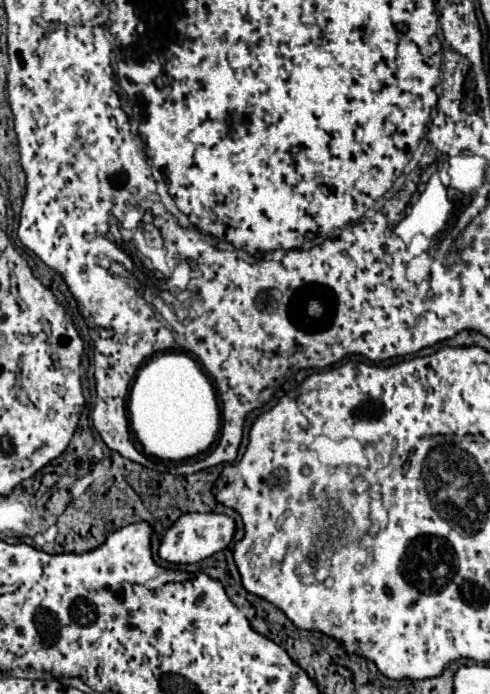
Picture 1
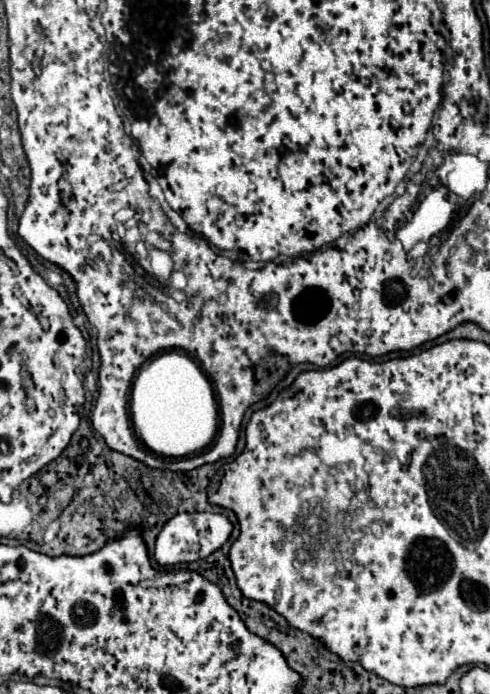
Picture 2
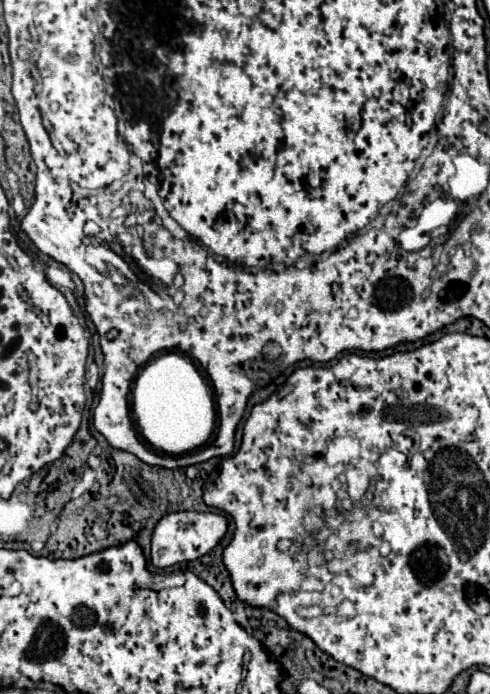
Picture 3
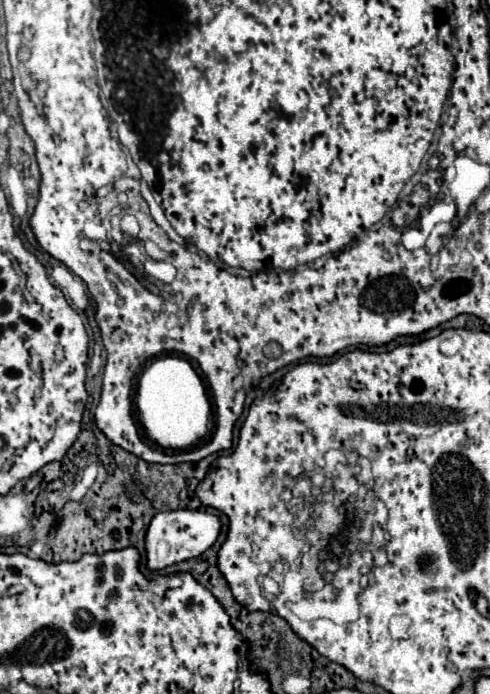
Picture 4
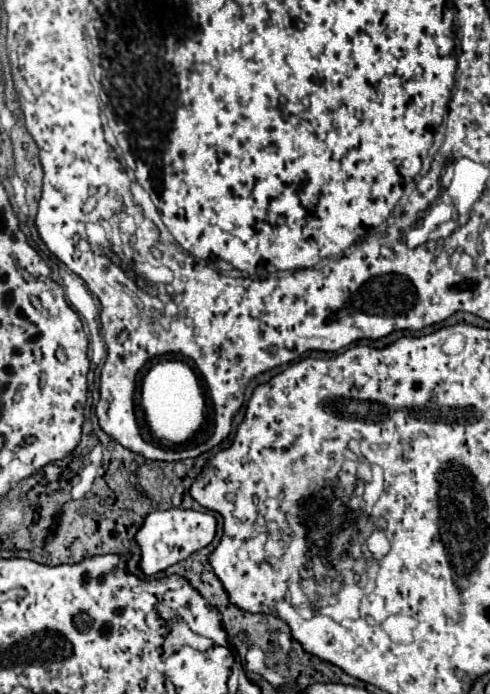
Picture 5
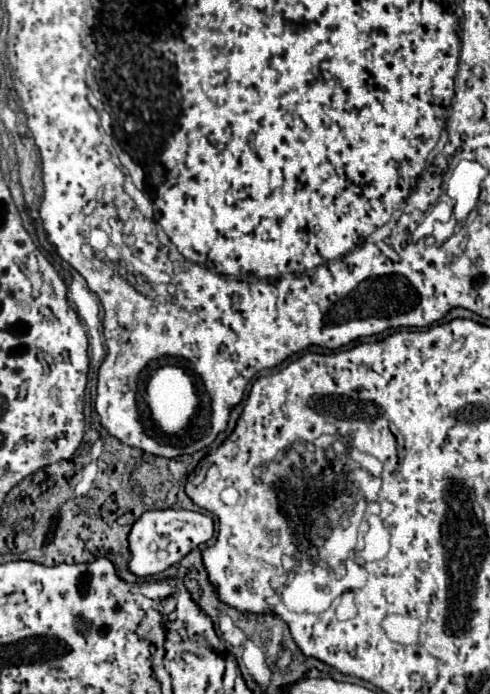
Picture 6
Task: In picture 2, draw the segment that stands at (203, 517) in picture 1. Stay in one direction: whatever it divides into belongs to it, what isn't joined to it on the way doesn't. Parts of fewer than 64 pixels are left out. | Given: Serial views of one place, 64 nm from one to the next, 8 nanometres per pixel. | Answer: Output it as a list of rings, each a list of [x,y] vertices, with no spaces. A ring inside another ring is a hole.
[[[194,512],[177,514],[170,518],[156,536],[156,550],[154,558],[160,566],[172,566],[178,562],[194,562],[218,550],[232,532],[232,524],[224,514],[211,512]]]

